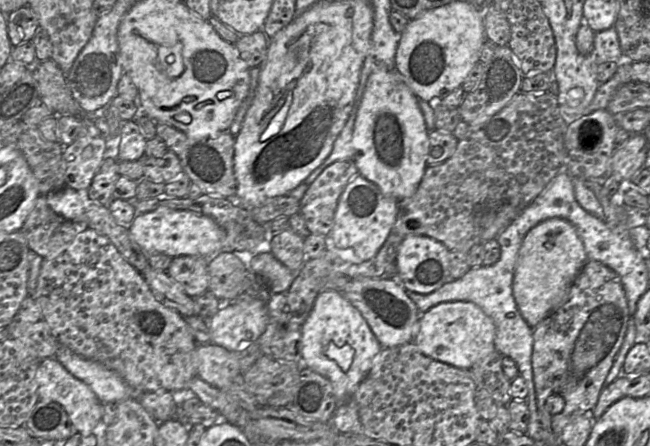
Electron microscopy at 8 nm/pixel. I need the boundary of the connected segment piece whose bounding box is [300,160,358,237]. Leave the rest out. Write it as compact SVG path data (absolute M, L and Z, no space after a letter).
M354 160L336 161L309 185L300 200L300 213L311 234L325 237L330 234L339 197L357 174Z

